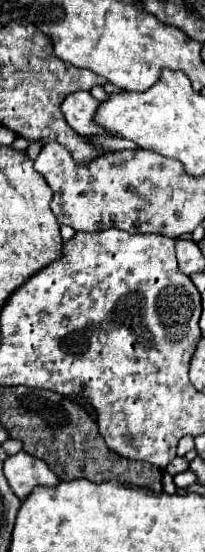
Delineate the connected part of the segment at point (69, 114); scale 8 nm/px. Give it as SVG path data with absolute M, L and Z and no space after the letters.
M73 92L73 94L67 94L61 102L61 112L67 120L67 124L79 134L79 136L89 136L89 134L105 134L103 128L95 126L91 120L93 120L93 114L95 114L95 108L97 108L97 100L89 94L89 92Z

